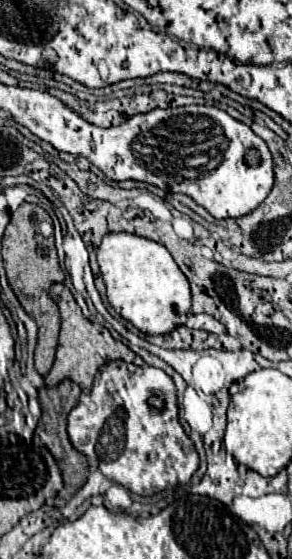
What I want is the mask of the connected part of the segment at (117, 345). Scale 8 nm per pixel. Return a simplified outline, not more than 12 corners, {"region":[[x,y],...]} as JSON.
{"region":[[72,292],[60,294],[62,330],[46,386],[64,378],[90,394],[100,366],[144,360],[82,316]]}

